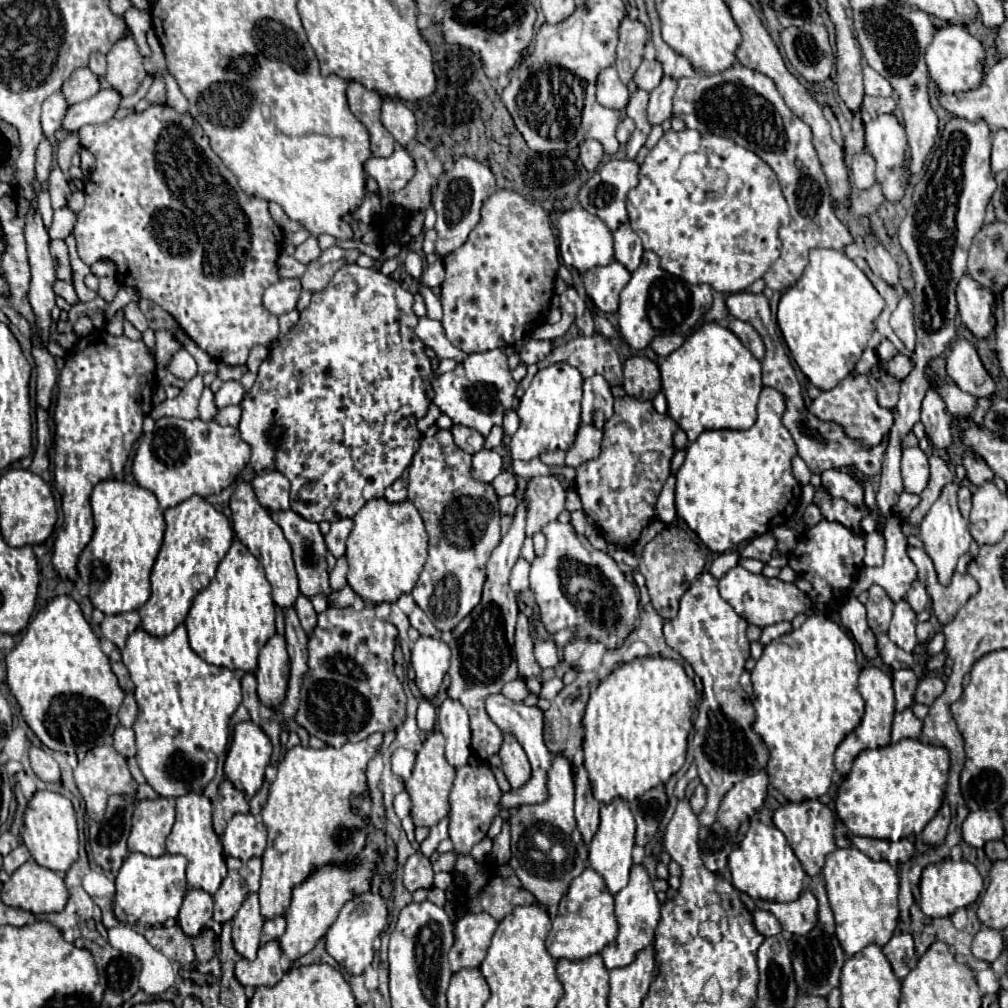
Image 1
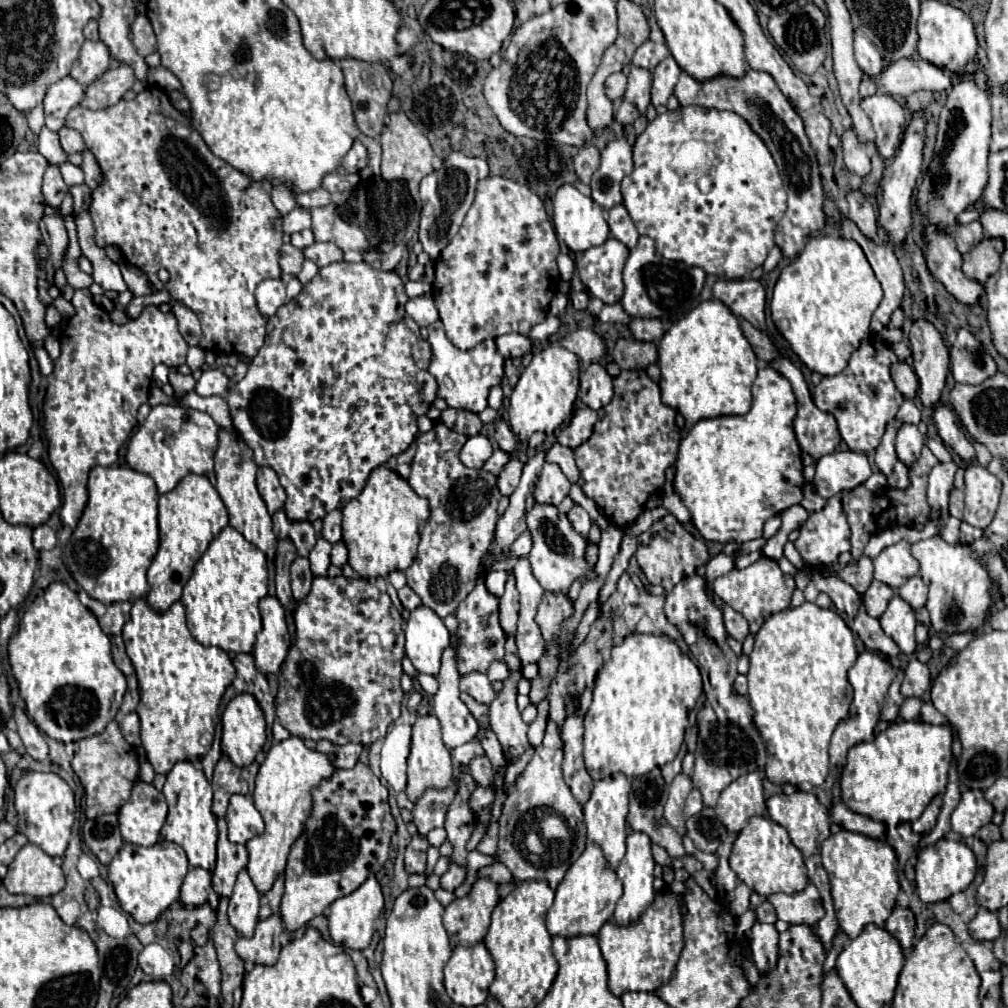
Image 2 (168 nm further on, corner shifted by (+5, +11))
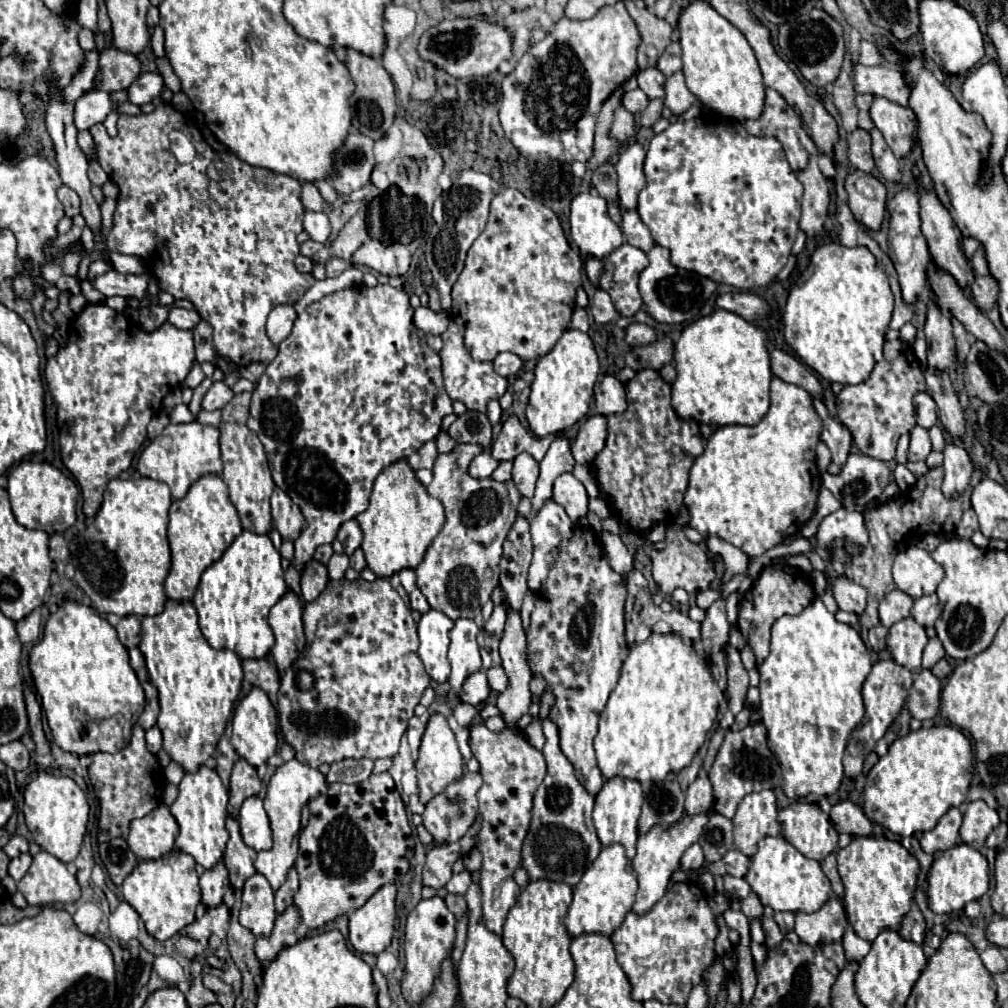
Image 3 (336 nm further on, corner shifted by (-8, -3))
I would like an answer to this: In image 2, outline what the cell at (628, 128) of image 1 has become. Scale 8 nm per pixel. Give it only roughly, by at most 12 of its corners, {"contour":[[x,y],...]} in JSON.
{"contour":[[622,101],[616,121],[622,125],[634,123],[640,113],[636,105]]}

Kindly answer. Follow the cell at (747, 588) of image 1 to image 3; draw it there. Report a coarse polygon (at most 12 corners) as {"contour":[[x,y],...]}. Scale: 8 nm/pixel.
{"contour":[[765,567],[741,597],[737,627],[757,665],[771,625],[813,601],[809,575]]}

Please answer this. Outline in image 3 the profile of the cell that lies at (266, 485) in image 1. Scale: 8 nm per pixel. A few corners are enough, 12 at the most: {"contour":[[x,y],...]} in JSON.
{"contour":[[279,487],[271,515],[283,539],[293,541],[305,527],[299,507]]}

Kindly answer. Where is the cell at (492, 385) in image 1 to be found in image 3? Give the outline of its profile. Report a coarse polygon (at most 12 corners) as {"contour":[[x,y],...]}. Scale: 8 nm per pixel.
{"contour":[[451,321],[441,335],[445,391],[487,413],[509,381],[475,363]]}

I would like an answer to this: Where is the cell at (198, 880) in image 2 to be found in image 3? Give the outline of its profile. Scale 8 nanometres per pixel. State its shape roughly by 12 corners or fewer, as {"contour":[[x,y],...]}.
{"contour":[[223,863],[201,875],[201,903],[221,905],[229,887]]}

